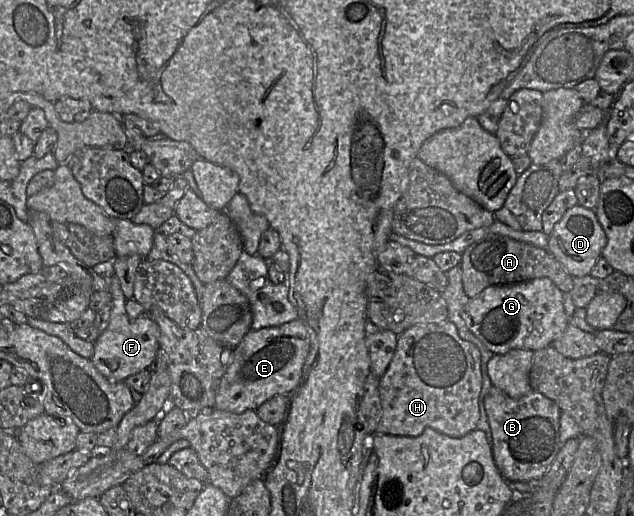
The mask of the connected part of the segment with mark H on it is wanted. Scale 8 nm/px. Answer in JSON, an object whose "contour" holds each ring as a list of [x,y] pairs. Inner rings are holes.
{"contour":[[[451,321],[417,324],[398,335],[394,356],[380,378],[382,414],[374,434],[416,437],[426,428],[452,438],[461,438],[477,429],[480,419],[479,395],[482,387],[481,353],[463,340]]]}

